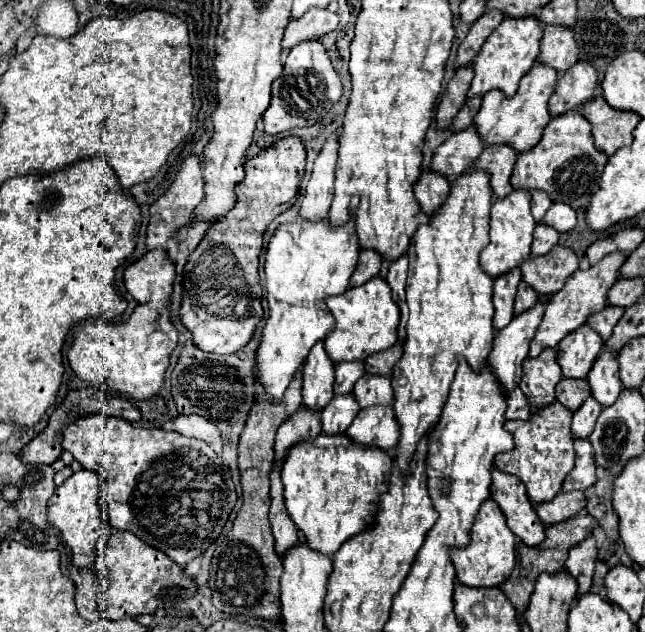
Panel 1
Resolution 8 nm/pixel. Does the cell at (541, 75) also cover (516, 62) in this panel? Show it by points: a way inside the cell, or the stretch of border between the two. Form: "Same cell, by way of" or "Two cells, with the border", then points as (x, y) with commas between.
Two cells, with the border (482, 98), (491, 90), (501, 91), (504, 97), (512, 98), (515, 92), (517, 92), (521, 78), (536, 63)

